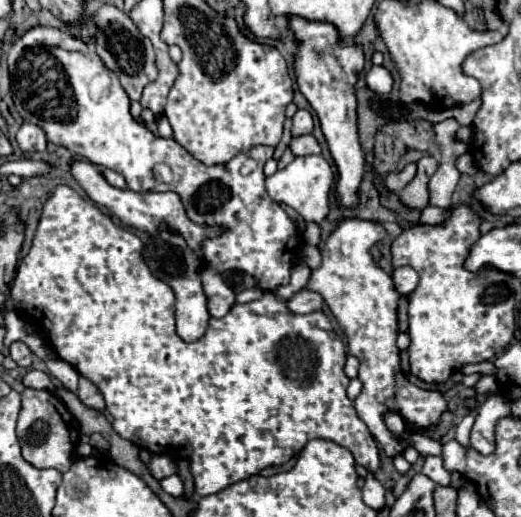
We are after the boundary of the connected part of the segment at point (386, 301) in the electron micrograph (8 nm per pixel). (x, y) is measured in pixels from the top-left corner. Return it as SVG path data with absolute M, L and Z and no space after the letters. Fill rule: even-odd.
M347 219L347 230L333 231L321 251L323 261L313 271L307 289L319 293L331 313L335 315L341 331L347 337L347 351L361 361L359 379L363 383L361 395L355 399L355 409L359 417L369 427L371 435L379 441L389 457L403 451L407 443L393 439L383 425L385 409L397 411L409 423L417 427L435 425L447 403L439 391L425 391L415 387L405 379L399 365L397 339L397 301L399 293L393 287L391 275L375 265L369 249L385 237L385 229L370 220Z

